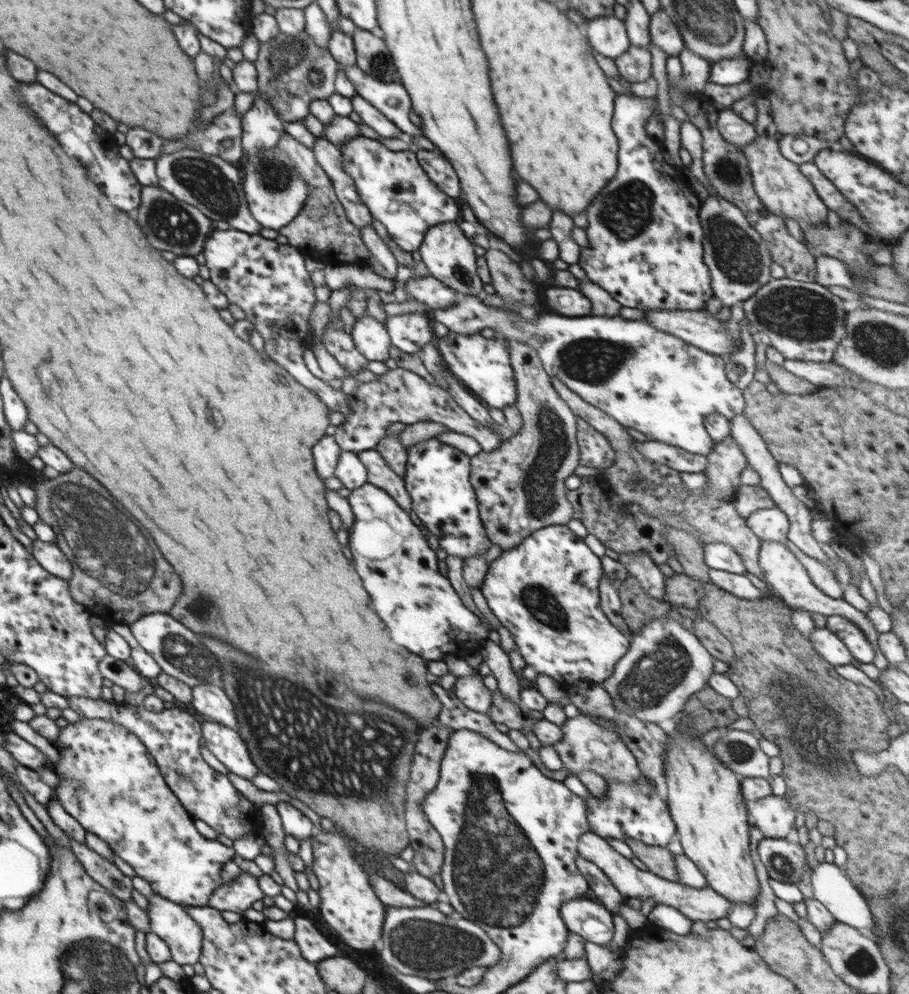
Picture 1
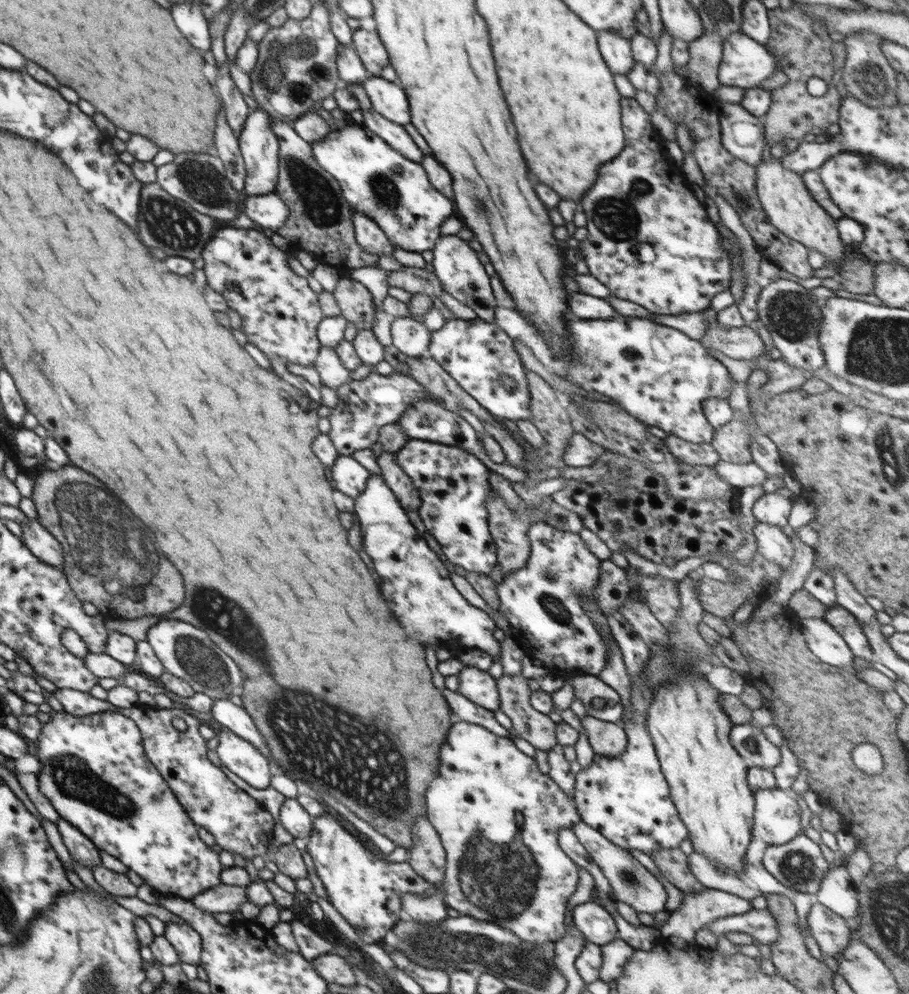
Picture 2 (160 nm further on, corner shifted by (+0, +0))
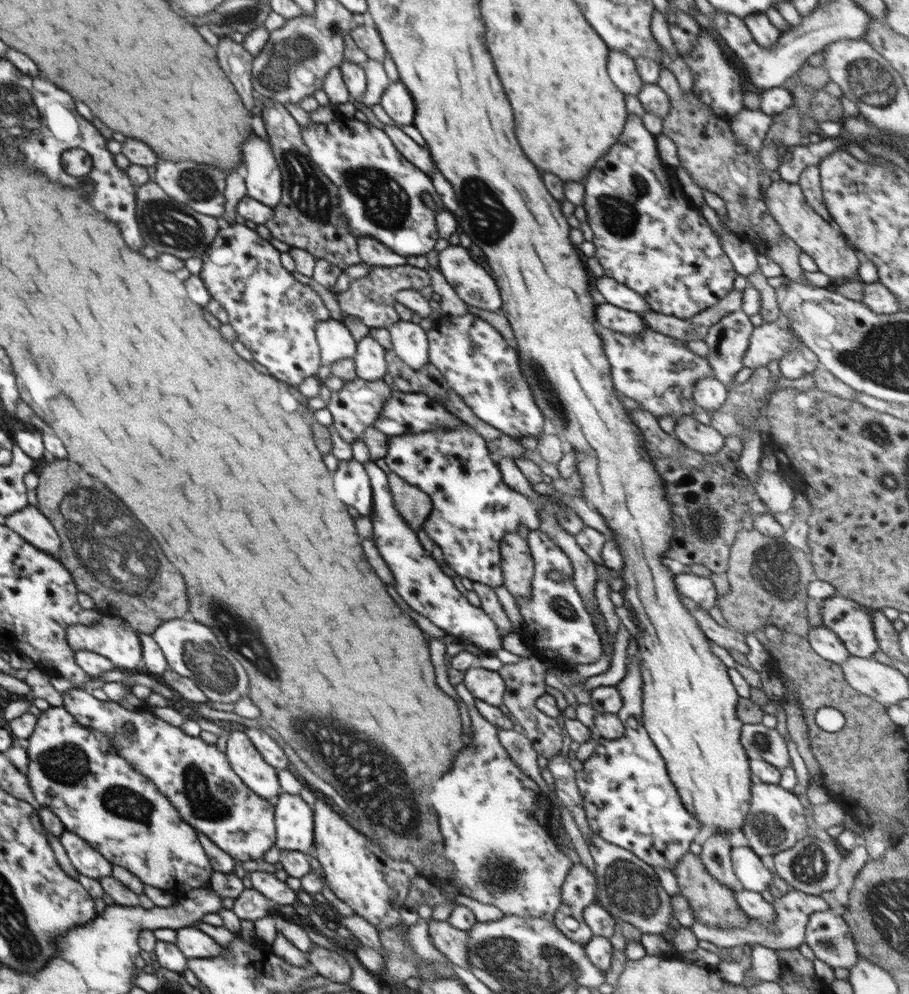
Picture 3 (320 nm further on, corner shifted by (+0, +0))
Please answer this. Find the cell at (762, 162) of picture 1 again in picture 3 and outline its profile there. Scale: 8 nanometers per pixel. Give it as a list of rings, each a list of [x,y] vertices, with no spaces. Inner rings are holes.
[[[778,180],[772,182],[764,198],[769,213],[780,225],[783,233],[789,236],[806,254],[809,254],[818,265],[819,271],[830,277],[830,280],[844,280],[846,282],[860,280],[858,269],[860,260],[856,256],[854,247],[834,225],[824,220],[808,203],[798,183]]]

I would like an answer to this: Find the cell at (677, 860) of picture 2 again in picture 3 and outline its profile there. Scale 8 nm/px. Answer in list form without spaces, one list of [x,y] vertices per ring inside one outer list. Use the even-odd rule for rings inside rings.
[[[690,851],[684,854],[672,872],[678,881],[679,894],[689,902],[696,920],[712,928],[746,928],[749,925],[751,920],[739,907],[735,892],[731,888],[722,886],[716,878],[712,878],[698,855]]]

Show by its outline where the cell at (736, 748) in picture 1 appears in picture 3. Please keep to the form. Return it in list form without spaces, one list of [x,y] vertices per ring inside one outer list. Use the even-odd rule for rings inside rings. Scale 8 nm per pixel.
[[[762,723],[743,724],[740,743],[749,759],[764,760],[778,770],[792,766],[787,742],[777,728],[768,728]]]

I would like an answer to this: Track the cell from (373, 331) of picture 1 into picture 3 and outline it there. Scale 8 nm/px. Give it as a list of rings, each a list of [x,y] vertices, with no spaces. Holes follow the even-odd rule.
[[[370,336],[357,343],[353,356],[357,378],[362,380],[380,380],[387,372],[385,348]]]

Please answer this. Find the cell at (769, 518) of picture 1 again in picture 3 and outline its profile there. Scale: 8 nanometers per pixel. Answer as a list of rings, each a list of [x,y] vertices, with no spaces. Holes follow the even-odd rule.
[[[769,470],[757,471],[755,491],[760,500],[769,506],[770,514],[790,511],[794,490],[778,473]]]

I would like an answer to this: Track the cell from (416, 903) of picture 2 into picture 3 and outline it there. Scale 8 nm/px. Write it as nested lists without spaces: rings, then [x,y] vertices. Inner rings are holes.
[[[431,918],[429,922],[430,941],[452,964],[467,968],[469,959],[469,932],[452,927],[446,920]]]

